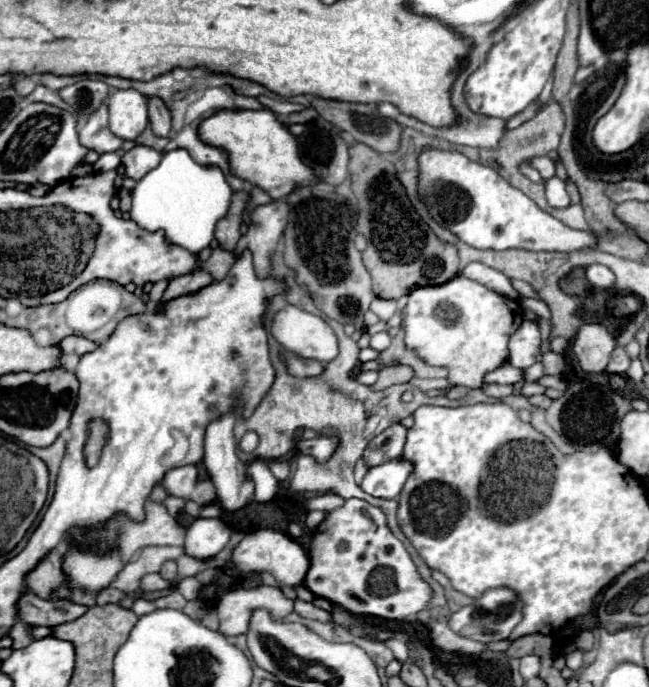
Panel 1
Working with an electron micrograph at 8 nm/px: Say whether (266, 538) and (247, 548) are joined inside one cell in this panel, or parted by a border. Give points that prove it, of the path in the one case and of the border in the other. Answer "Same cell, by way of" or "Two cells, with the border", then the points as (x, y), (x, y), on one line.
Same cell, by way of (255, 544)

